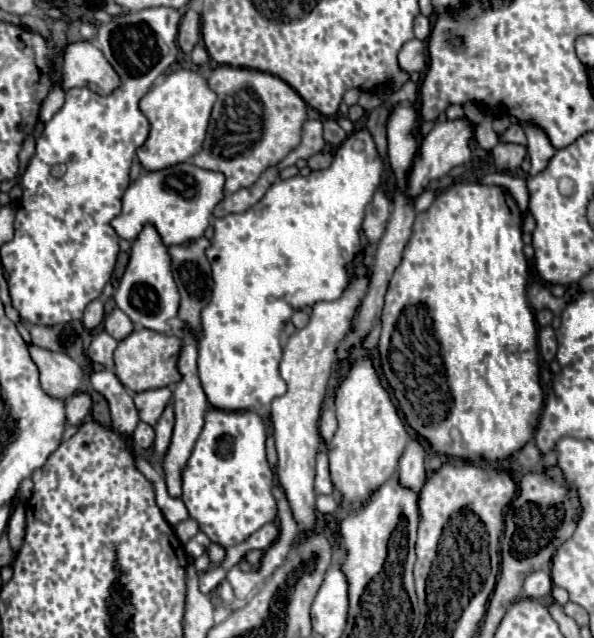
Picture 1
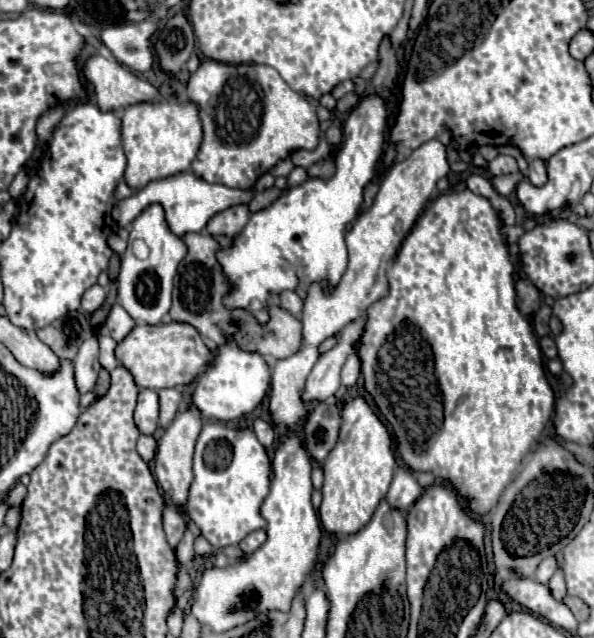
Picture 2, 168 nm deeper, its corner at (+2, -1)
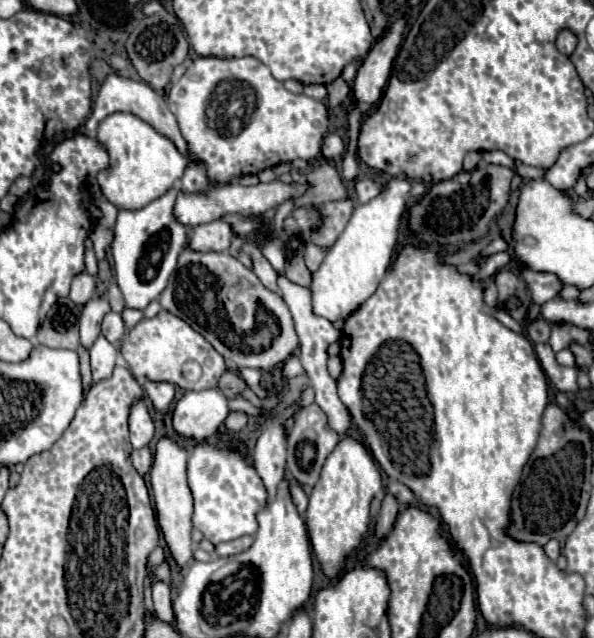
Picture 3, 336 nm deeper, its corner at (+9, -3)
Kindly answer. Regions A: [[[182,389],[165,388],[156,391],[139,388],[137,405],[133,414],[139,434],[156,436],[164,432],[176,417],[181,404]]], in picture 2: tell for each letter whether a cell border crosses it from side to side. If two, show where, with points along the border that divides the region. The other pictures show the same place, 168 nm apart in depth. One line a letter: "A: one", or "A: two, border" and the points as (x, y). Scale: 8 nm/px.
A: two, border (157, 391), (158, 411), (158, 430)

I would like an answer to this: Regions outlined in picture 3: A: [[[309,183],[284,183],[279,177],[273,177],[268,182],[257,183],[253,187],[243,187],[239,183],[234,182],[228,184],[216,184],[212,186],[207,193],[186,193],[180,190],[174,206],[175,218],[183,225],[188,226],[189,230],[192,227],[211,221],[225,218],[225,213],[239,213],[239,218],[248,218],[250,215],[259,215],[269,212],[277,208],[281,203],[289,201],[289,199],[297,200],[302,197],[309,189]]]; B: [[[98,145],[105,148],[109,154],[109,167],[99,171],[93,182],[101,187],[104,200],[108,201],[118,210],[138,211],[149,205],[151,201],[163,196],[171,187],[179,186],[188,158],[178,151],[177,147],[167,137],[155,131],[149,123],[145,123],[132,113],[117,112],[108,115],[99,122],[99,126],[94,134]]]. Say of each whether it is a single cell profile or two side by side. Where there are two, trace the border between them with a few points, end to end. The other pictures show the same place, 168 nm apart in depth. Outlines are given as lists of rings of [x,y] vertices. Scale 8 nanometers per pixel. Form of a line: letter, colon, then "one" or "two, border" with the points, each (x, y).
A: one
B: one

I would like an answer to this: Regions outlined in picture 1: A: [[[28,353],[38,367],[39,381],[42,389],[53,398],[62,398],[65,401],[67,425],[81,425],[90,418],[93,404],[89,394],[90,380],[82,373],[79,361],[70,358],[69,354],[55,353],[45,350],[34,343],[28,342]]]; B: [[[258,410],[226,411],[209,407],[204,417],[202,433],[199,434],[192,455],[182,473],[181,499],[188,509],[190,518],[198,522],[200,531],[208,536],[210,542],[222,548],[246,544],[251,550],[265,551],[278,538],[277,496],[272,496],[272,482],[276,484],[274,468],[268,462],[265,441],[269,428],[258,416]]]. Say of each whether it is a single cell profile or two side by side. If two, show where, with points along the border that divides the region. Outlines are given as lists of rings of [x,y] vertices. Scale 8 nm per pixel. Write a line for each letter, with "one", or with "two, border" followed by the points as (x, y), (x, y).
A: two, border (88, 391), (77, 391), (64, 400)
B: two, border (276, 522), (265, 523), (240, 542)

